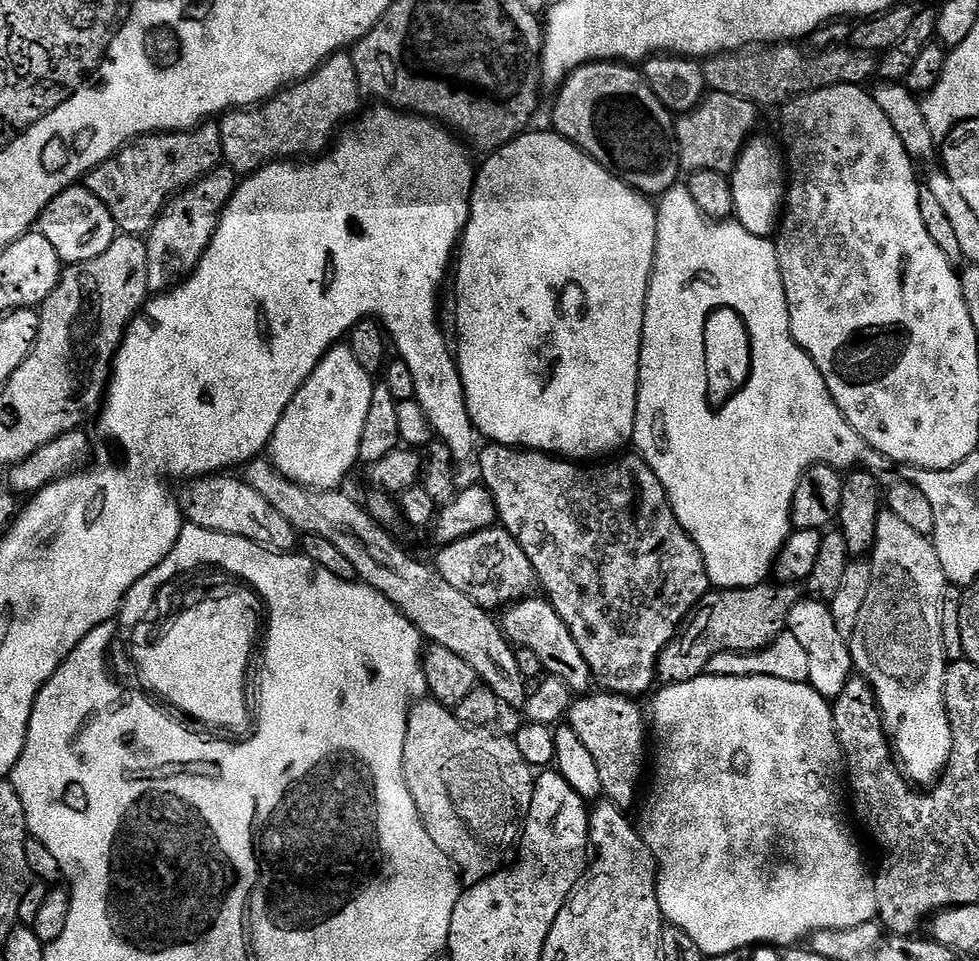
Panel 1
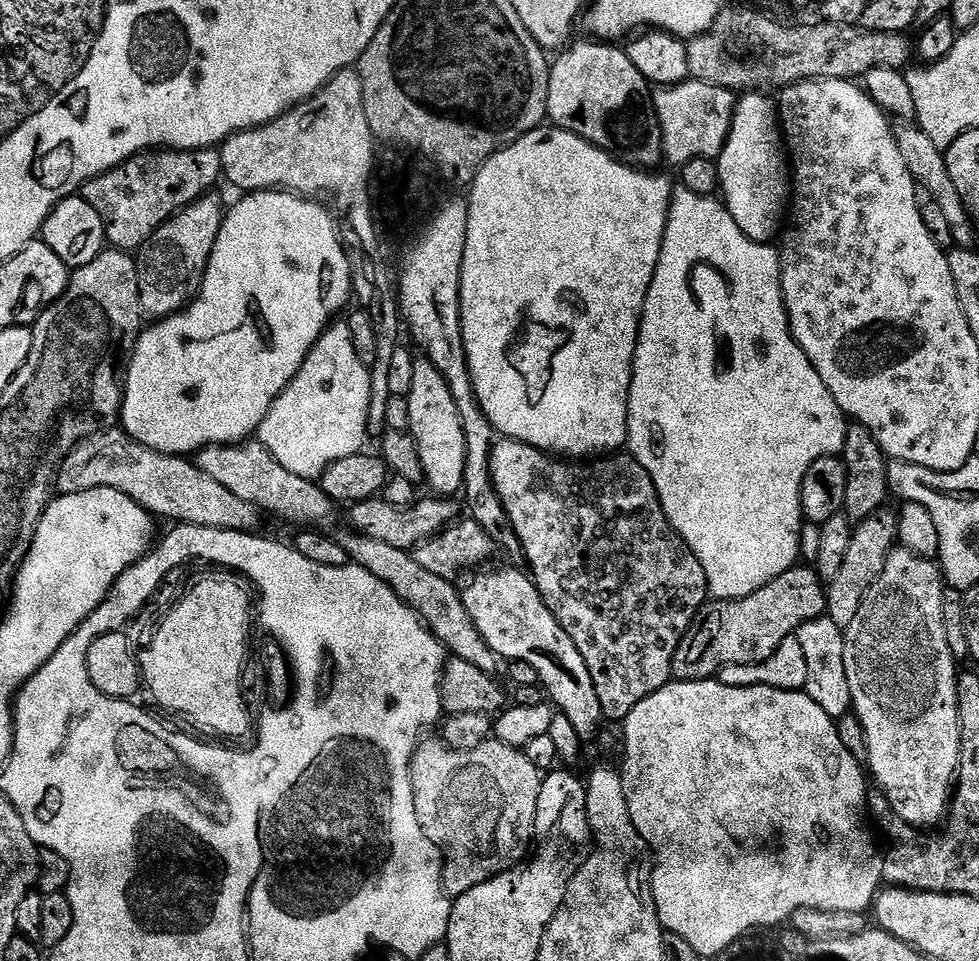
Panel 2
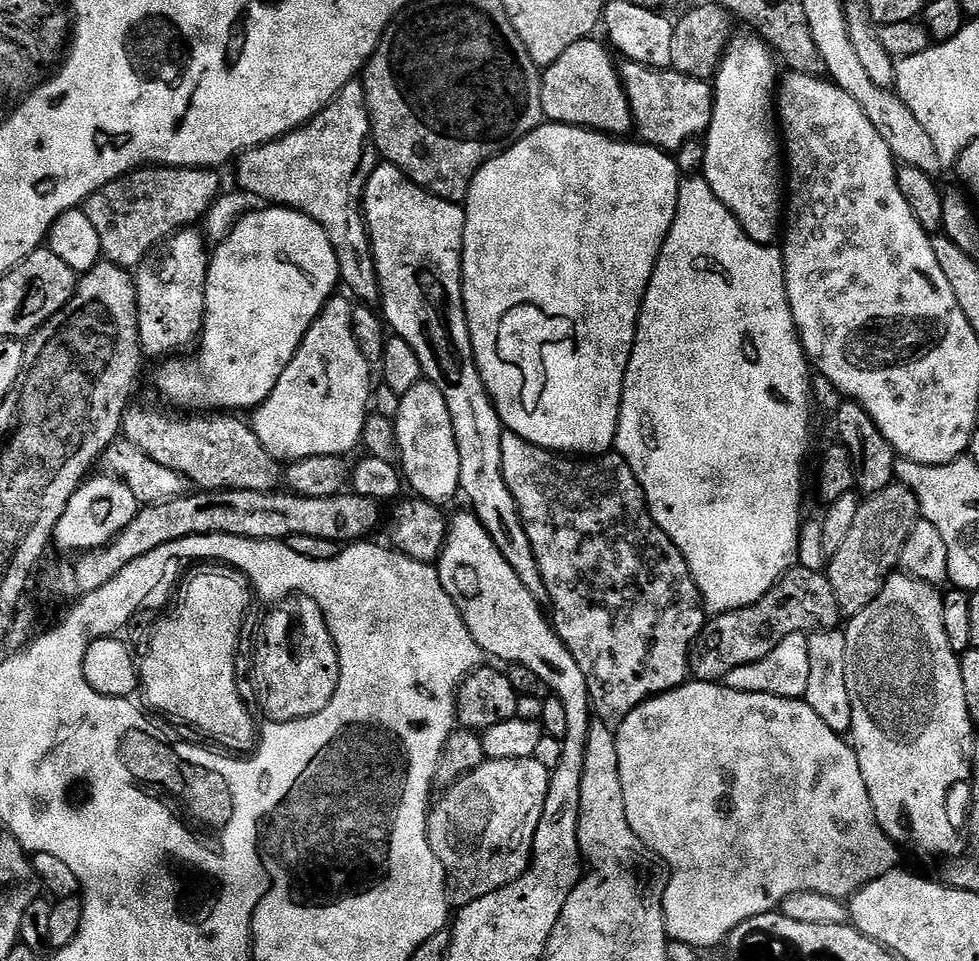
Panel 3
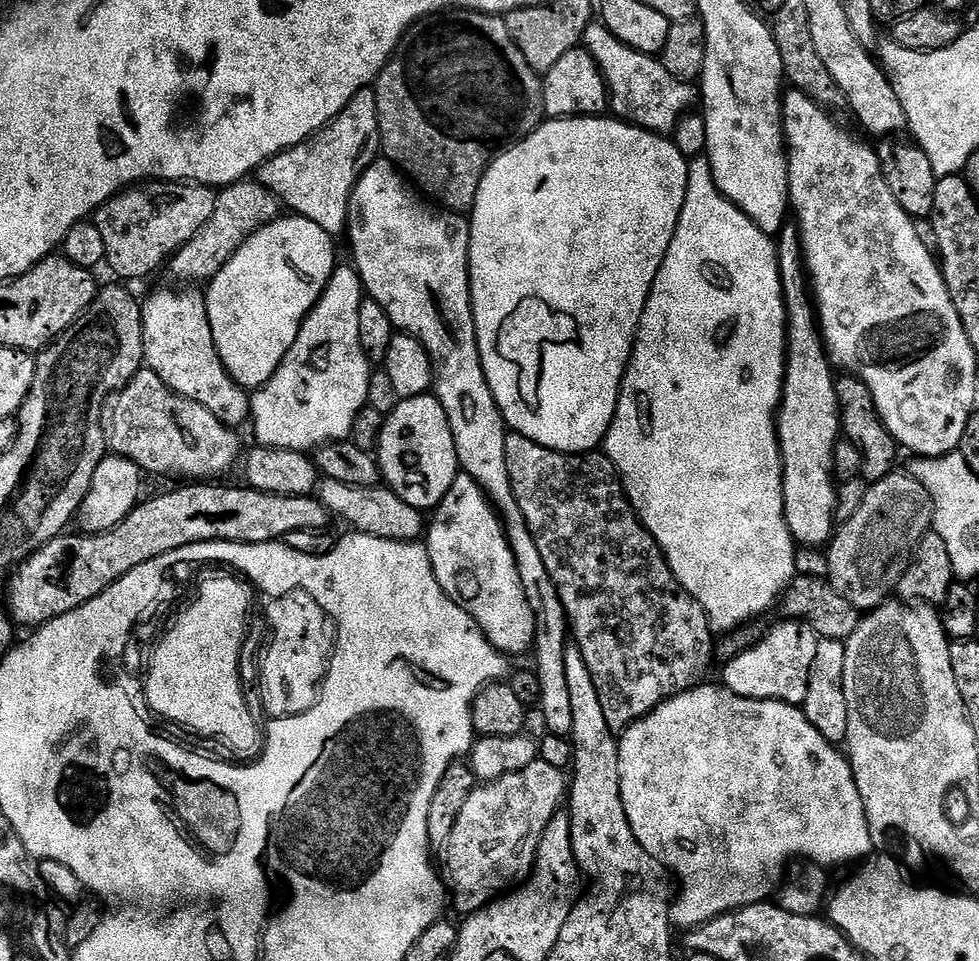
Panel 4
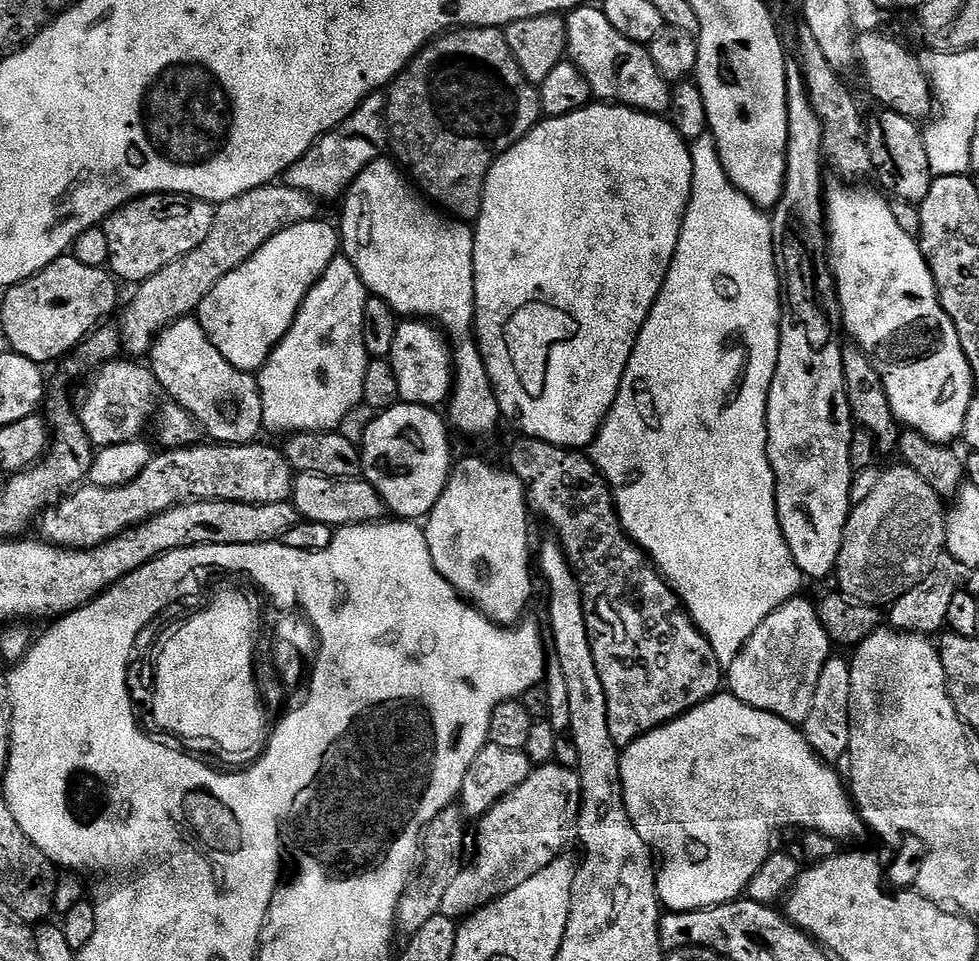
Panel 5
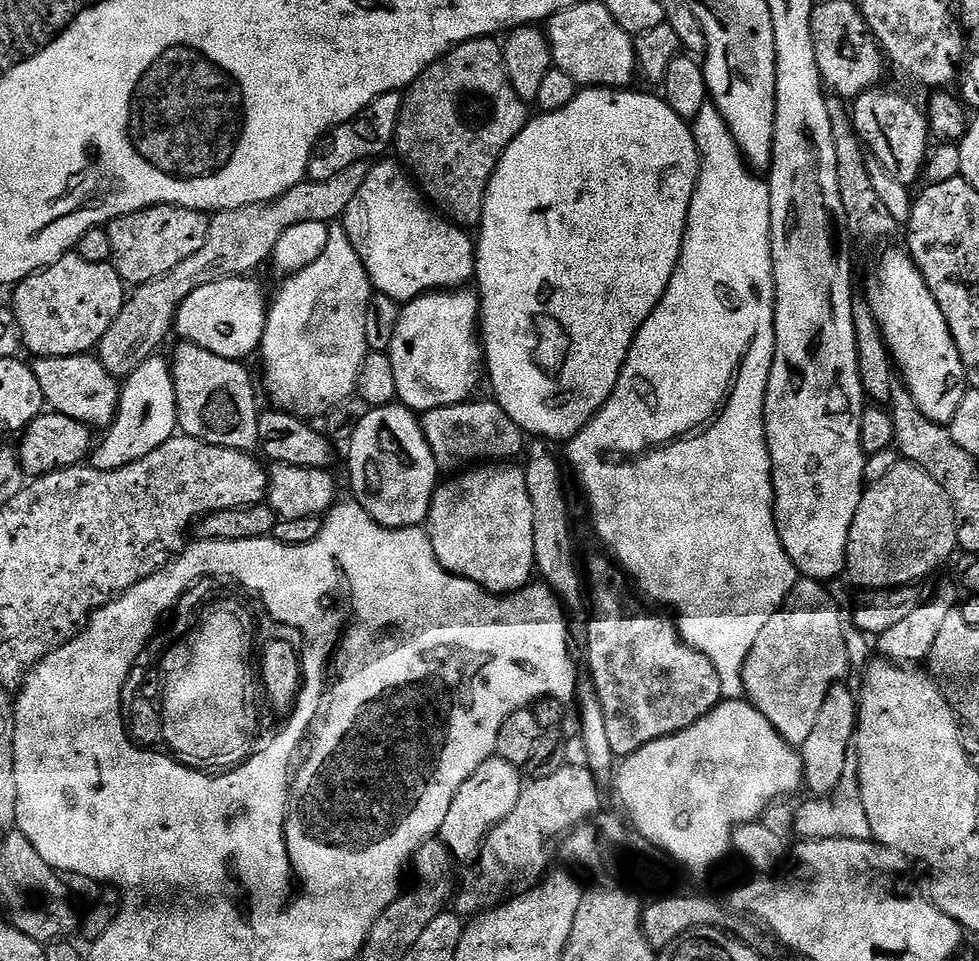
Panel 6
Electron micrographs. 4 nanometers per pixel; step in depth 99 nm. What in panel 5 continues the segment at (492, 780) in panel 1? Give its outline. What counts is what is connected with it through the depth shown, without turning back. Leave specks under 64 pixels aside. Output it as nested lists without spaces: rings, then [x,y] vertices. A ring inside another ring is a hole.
[[[555,762],[533,767],[531,774],[510,794],[506,794],[492,807],[485,816],[479,817],[476,828],[476,857],[467,865],[466,870],[458,874],[458,878],[448,887],[442,897],[440,915],[463,921],[465,918],[484,908],[490,902],[510,894],[522,882],[530,882],[538,870],[546,870],[550,862],[554,862],[565,851],[571,840],[577,839],[576,827],[580,821],[580,777],[571,768],[564,768]]]

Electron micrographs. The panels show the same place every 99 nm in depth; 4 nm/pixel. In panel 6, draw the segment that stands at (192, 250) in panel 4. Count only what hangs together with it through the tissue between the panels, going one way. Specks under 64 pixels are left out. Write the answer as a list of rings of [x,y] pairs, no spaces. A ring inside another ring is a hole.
[[[361,162],[342,170],[342,174],[334,174],[329,180],[305,179],[304,183],[294,186],[286,194],[272,201],[267,206],[255,208],[239,208],[229,212],[217,212],[208,221],[208,240],[198,250],[198,254],[190,254],[186,262],[174,266],[165,276],[159,276],[149,284],[139,285],[136,292],[127,297],[114,322],[110,322],[110,330],[100,339],[98,359],[104,363],[105,370],[117,378],[126,378],[142,362],[157,355],[161,351],[168,332],[173,331],[176,322],[176,310],[194,290],[206,286],[210,282],[244,278],[255,270],[259,264],[267,265],[272,252],[278,246],[278,238],[290,230],[290,226],[298,226],[302,222],[322,222],[331,225],[343,217],[346,206],[358,194],[362,182],[366,182],[369,165]]]

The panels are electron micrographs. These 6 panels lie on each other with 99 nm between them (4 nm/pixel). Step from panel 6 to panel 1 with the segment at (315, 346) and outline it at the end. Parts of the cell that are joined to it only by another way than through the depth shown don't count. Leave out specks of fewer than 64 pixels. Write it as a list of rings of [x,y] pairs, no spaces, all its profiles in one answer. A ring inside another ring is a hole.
[[[341,342],[331,348],[322,362],[318,362],[314,374],[306,378],[298,394],[294,394],[290,406],[286,406],[272,435],[271,463],[303,488],[322,492],[339,489],[360,460],[362,426],[366,426],[373,387],[373,377],[362,370],[347,343]]]

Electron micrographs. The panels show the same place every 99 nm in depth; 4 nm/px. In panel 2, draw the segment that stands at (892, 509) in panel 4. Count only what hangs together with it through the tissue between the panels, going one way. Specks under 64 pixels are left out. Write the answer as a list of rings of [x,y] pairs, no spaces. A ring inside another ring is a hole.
[[[885,506],[880,511],[870,514],[870,518],[861,520],[855,525],[850,538],[850,550],[846,550],[846,559],[842,562],[842,570],[838,570],[838,574],[834,574],[834,578],[827,585],[826,615],[839,628],[846,629],[850,626],[850,622],[854,622],[854,614],[858,614],[868,587],[878,578],[889,553],[897,547],[898,515],[890,509],[891,507]]]

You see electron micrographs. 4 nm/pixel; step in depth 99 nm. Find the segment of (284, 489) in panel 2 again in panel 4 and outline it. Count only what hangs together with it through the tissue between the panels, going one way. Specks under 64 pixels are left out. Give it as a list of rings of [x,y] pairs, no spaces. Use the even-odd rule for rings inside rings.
[[[147,366],[141,367],[135,378],[120,389],[111,401],[103,422],[105,445],[115,455],[137,464],[145,473],[157,472],[164,476],[167,472],[177,472],[180,476],[188,476],[184,478],[189,481],[196,482],[201,478],[220,478],[223,472],[230,471],[235,464],[237,467],[242,460],[240,440],[236,437],[235,427],[214,418],[214,414],[210,414],[206,406],[198,406],[198,402],[182,398],[177,392],[170,390],[170,386],[166,386],[166,382],[162,382],[162,378],[158,378],[158,374],[151,372]]]

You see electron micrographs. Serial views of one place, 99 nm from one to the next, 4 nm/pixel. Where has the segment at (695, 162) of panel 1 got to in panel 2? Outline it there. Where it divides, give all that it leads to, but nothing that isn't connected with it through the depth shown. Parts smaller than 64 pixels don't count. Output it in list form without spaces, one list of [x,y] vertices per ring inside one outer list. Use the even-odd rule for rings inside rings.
[[[691,78],[682,84],[657,87],[652,97],[652,105],[656,107],[656,117],[660,123],[660,133],[664,143],[664,160],[667,163],[676,164],[675,166],[682,166],[691,160],[716,160],[728,141],[737,99],[737,93],[728,88]]]

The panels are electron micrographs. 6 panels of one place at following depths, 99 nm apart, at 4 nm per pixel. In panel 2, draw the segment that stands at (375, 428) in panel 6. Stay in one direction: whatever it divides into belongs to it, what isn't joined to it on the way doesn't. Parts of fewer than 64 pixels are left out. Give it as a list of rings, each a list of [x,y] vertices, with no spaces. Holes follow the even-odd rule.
[[[427,358],[416,360],[414,386],[410,386],[407,398],[410,406],[408,432],[417,442],[427,487],[432,487],[437,497],[455,497],[464,487],[466,434],[458,406],[455,405],[454,394],[450,392],[446,378],[442,378],[442,374]]]

